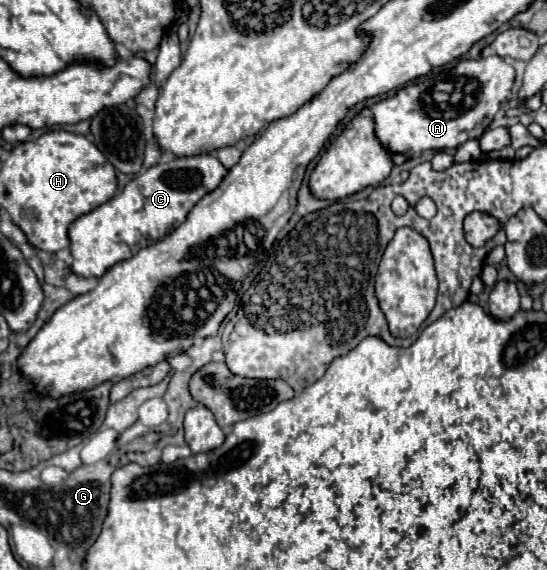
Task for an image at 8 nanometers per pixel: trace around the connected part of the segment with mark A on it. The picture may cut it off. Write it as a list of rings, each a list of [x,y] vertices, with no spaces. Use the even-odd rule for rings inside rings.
[[[498,55],[458,61],[454,71],[444,69],[438,75],[434,73],[428,79],[420,79],[418,83],[408,83],[406,87],[396,91],[396,95],[374,103],[370,107],[374,115],[374,133],[390,153],[418,155],[420,151],[426,149],[456,149],[466,141],[478,139],[483,134],[494,119],[496,111],[504,105],[504,101],[508,101],[508,97],[512,97],[512,85],[514,85],[514,67],[508,65]]]

